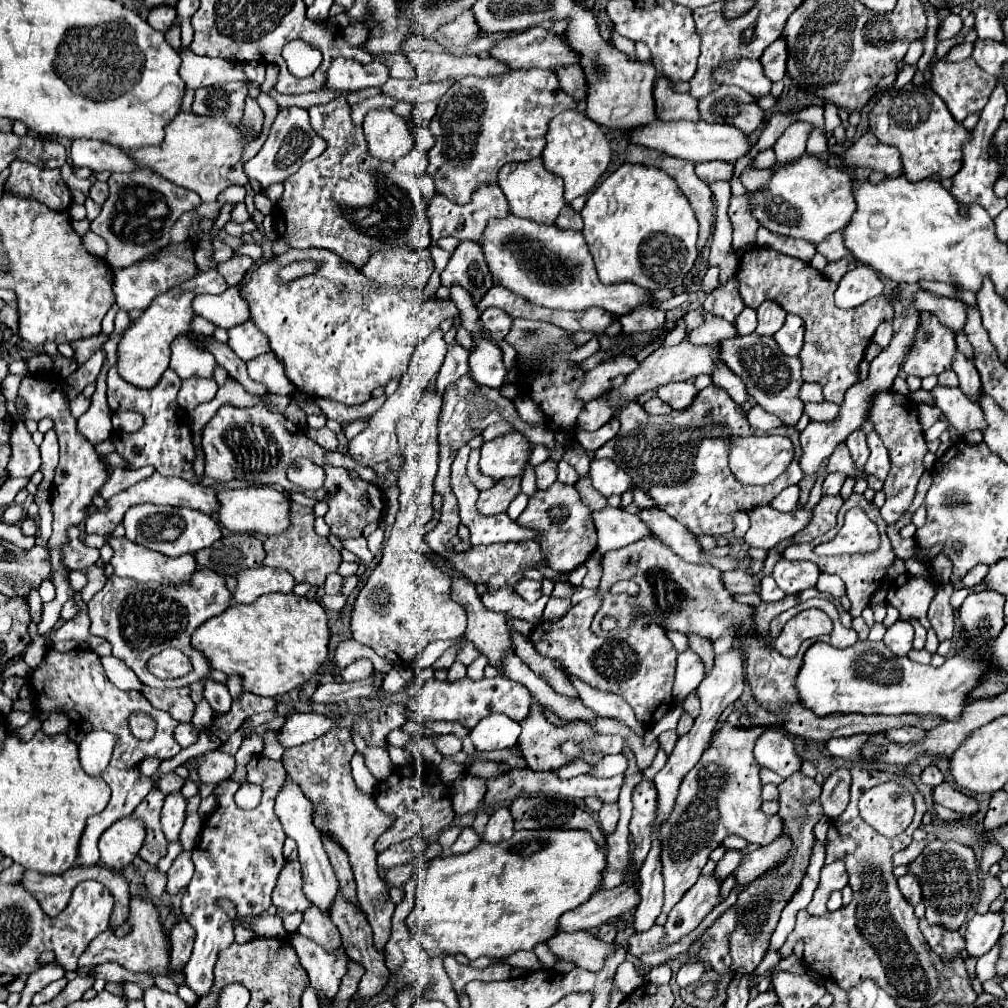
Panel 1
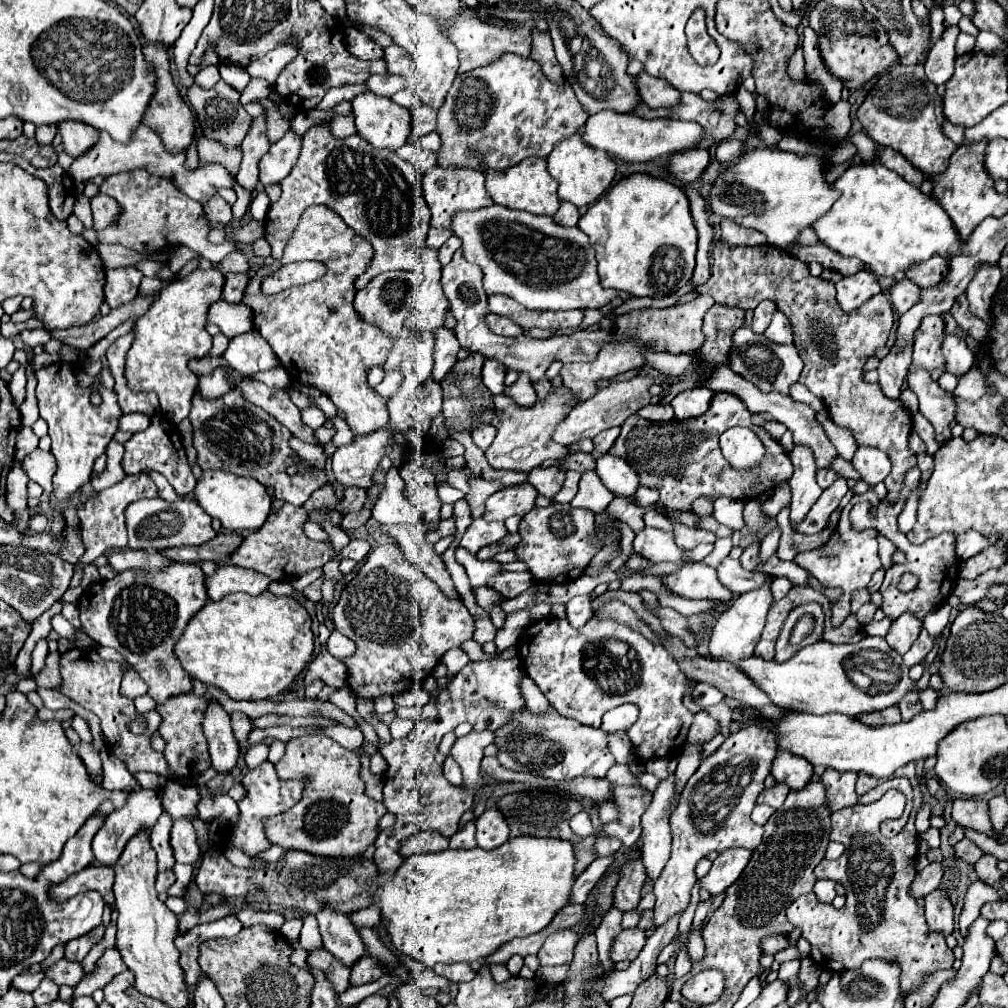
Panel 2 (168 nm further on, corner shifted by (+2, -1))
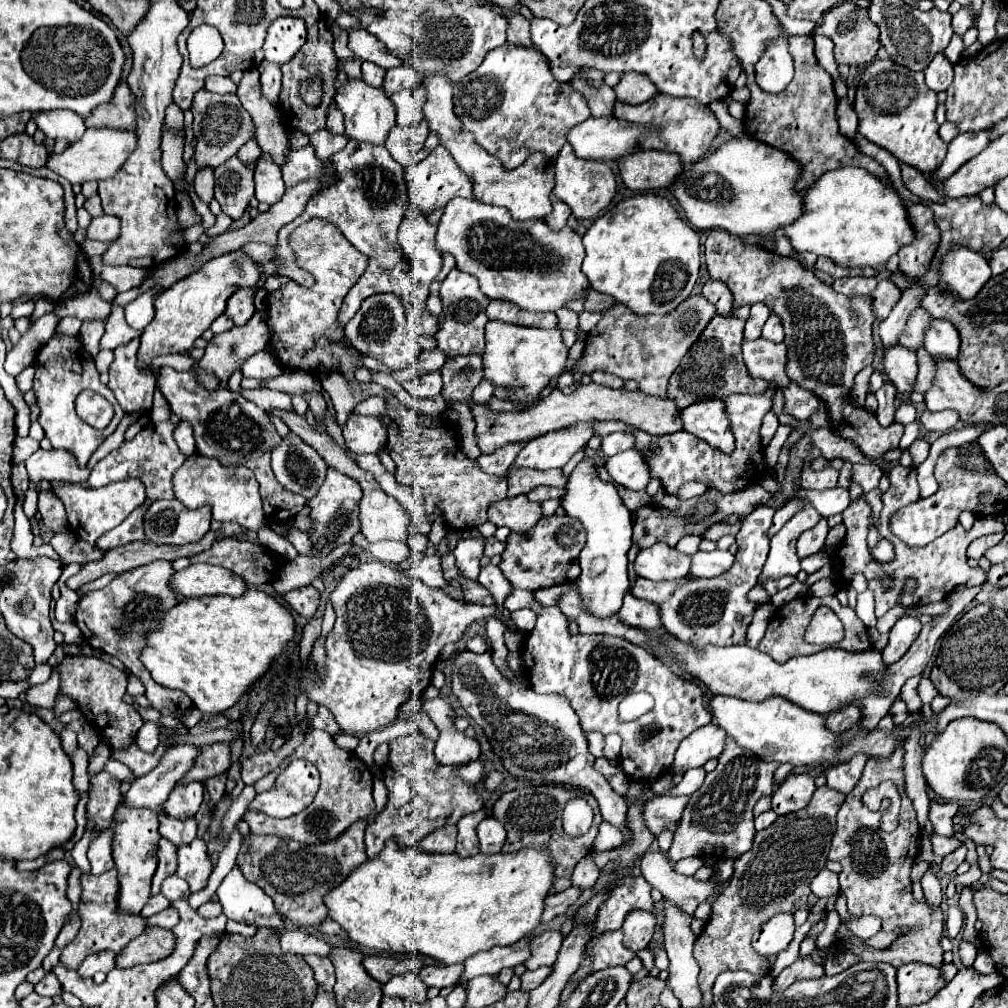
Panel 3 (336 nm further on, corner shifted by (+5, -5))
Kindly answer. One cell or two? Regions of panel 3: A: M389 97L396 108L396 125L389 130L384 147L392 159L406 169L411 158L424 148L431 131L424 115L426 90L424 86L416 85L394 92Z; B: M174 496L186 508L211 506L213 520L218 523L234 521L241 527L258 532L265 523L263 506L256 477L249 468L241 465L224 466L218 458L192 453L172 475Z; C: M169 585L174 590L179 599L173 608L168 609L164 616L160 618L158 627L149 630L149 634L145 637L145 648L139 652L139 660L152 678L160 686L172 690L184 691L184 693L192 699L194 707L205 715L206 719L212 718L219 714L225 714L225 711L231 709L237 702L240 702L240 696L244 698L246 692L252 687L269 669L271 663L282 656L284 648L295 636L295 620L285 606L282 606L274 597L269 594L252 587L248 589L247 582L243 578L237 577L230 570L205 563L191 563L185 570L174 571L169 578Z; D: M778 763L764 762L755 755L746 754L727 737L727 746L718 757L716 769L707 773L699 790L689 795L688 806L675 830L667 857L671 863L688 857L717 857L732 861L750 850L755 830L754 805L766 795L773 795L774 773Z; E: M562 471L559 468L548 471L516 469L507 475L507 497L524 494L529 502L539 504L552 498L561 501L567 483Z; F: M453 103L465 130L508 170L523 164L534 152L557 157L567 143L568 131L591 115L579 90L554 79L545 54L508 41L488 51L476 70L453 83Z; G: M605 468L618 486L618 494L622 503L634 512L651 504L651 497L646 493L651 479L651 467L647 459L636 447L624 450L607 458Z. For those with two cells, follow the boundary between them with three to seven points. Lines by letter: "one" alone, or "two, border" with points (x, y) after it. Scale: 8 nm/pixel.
A: two, border (424, 121), (422, 120), (415, 125), (395, 126)
B: one
C: two, border (247, 589), (234, 596), (215, 594), (179, 599)
D: one
E: two, border (564, 488), (538, 485), (527, 495)
F: one
G: two, border (618, 488), (622, 486), (633, 490), (645, 489)

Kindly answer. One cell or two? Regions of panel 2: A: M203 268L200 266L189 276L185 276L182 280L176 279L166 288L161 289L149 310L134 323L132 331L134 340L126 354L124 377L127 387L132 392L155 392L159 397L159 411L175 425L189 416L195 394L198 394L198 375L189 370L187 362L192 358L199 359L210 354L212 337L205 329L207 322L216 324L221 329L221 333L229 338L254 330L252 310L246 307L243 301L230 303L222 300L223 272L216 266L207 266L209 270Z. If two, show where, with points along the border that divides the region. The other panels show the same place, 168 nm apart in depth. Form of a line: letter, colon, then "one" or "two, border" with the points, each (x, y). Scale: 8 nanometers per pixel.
A: two, border (221, 299), (217, 299), (207, 308), (206, 315), (208, 321)

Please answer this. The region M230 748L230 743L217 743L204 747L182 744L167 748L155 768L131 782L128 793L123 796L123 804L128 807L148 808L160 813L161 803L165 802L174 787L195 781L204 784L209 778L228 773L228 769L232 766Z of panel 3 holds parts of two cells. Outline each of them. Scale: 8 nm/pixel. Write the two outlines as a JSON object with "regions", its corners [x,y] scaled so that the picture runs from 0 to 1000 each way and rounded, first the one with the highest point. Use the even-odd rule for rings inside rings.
{"regions":[[[[215,737],[199,741],[199,748],[193,754],[188,766],[184,768],[182,777],[203,777],[207,772],[226,767],[230,760],[230,744],[228,737]]],[[[190,738],[166,742],[154,762],[130,776],[127,787],[122,790],[122,798],[159,807],[160,797],[164,796],[173,781],[179,780],[198,748],[199,740]]]]}

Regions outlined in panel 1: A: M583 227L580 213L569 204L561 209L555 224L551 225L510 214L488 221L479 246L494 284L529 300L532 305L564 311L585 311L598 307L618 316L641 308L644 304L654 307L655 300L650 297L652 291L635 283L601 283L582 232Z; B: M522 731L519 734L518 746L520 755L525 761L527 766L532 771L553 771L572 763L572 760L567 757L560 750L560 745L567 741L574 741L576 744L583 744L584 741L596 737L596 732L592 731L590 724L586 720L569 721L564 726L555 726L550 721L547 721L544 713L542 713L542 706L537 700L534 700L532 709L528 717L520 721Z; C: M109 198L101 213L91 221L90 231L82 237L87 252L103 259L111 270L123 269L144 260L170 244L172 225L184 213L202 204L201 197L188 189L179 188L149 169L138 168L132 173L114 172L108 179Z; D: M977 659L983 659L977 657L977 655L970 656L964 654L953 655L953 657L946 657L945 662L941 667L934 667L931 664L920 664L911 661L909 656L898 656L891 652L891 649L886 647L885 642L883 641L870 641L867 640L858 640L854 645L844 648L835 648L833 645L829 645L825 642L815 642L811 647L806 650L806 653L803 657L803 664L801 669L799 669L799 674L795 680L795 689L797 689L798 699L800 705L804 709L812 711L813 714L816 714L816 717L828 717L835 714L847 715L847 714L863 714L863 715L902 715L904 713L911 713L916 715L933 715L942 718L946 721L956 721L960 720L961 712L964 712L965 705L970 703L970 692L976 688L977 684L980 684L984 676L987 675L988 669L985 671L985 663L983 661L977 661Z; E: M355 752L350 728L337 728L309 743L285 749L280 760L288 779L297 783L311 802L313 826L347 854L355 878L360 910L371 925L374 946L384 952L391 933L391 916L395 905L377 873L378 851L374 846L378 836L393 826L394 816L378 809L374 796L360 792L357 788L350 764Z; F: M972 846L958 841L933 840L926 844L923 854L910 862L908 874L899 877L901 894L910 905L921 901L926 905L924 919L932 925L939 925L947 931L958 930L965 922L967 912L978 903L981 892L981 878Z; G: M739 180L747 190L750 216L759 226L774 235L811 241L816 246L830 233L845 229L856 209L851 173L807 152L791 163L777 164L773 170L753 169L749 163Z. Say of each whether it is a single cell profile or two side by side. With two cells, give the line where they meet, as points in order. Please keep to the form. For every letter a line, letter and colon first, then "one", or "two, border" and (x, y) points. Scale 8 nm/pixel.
A: two, border (555, 223), (560, 228), (570, 228), (573, 231), (581, 232)
B: one
C: two, border (90, 230), (98, 234), (105, 242), (107, 250), (103, 258)
D: one
E: one
F: two, border (908, 873), (912, 873), (917, 878), (920, 884), (922, 900)
G: two, border (772, 170), (771, 176), (762, 188), (747, 191)

